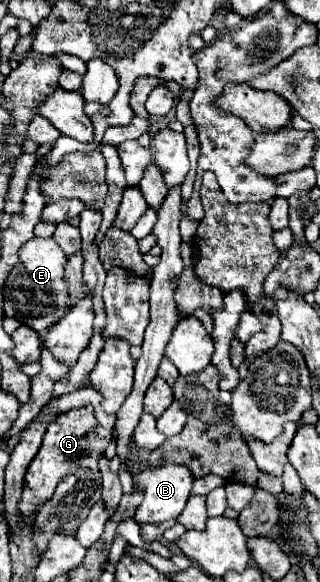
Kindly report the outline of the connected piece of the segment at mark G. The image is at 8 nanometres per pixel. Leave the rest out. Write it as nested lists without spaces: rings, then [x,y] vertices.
[[[91,405],[71,409],[71,411],[55,417],[49,423],[47,433],[43,437],[43,443],[41,443],[35,459],[31,461],[31,465],[27,469],[27,475],[25,475],[27,489],[23,491],[23,499],[19,505],[19,511],[23,513],[23,517],[35,519],[39,505],[45,503],[53,495],[57,483],[63,481],[65,475],[75,473],[77,469],[99,471],[99,453],[103,453],[111,441],[113,441],[111,429],[105,429],[97,423]]]

